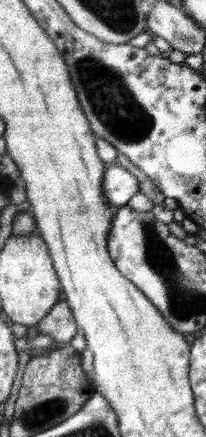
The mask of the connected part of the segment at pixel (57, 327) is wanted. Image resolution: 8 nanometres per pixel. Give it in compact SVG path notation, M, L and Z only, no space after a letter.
M57 301L51 310L37 323L39 335L45 334L53 338L53 343L69 342L77 334L75 316L66 301Z

